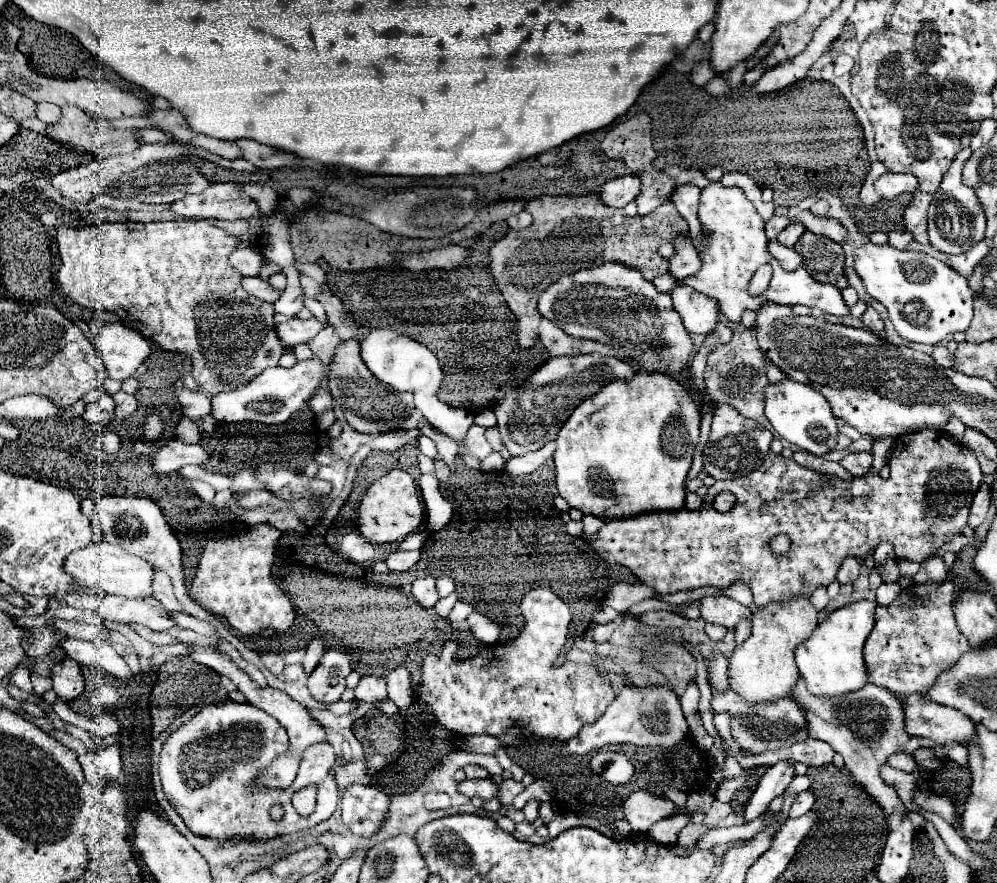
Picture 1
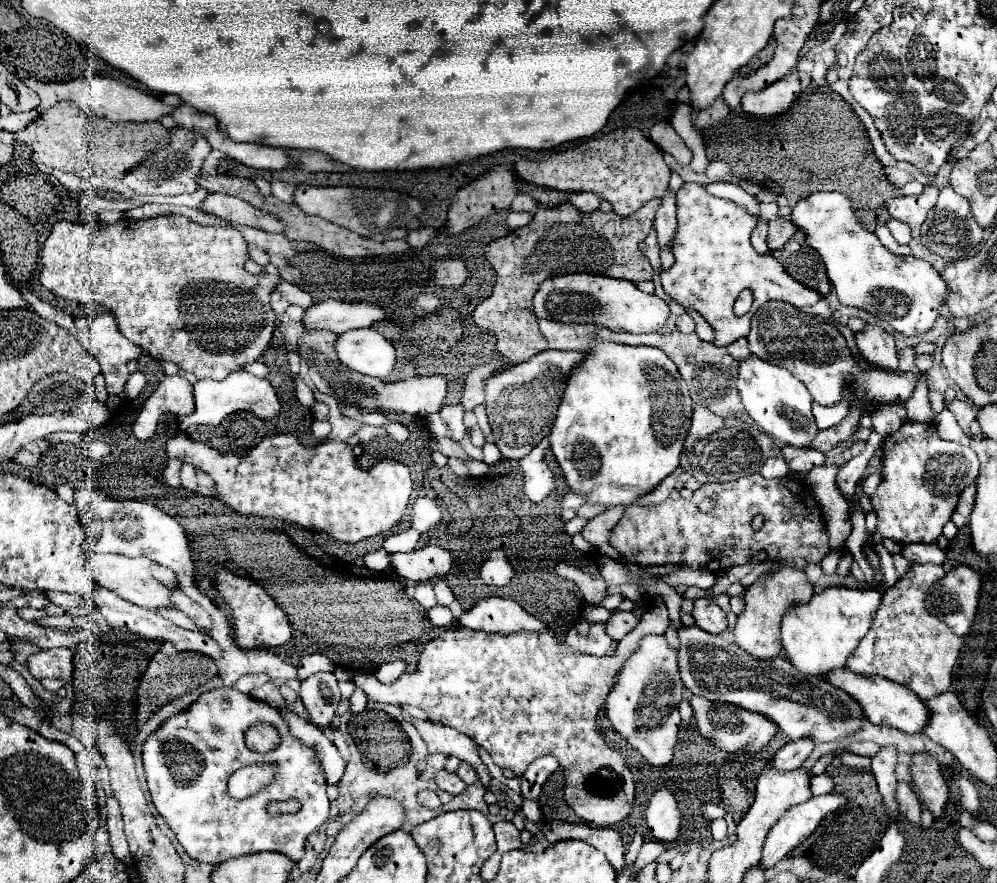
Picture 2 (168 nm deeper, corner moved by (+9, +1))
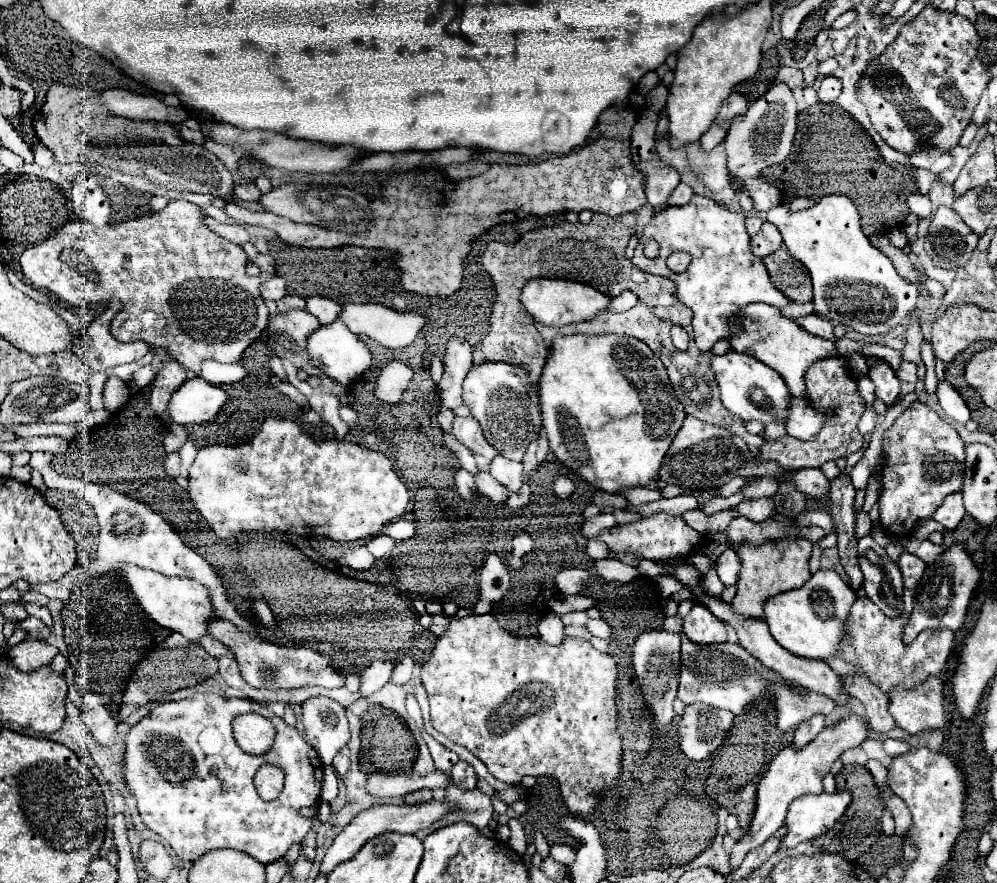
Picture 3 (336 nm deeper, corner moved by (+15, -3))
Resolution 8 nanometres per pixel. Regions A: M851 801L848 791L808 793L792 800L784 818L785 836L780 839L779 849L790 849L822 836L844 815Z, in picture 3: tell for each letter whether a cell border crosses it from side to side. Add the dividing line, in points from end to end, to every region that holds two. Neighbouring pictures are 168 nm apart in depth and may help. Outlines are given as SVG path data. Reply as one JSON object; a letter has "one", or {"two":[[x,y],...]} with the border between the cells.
{"A":"one"}

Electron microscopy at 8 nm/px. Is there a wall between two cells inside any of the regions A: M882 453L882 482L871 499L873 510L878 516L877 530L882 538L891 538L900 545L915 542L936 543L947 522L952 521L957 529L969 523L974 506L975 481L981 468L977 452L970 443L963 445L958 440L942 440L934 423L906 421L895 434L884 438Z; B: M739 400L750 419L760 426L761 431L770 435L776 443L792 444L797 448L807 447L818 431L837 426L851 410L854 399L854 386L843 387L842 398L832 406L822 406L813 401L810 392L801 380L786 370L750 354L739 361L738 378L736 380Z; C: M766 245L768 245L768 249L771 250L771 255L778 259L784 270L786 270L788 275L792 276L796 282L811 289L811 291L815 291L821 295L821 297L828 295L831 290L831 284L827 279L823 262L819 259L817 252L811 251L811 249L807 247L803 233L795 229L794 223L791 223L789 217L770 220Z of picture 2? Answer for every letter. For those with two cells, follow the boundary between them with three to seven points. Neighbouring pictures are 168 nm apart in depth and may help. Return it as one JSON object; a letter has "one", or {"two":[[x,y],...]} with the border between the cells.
{"A":{"two":[[974,484],[969,483],[959,494],[950,516],[951,520]]},"B":{"two":[[813,401],[811,403],[811,414],[818,430]]},"C":{"two":[[797,231],[782,247],[772,252]]}}

